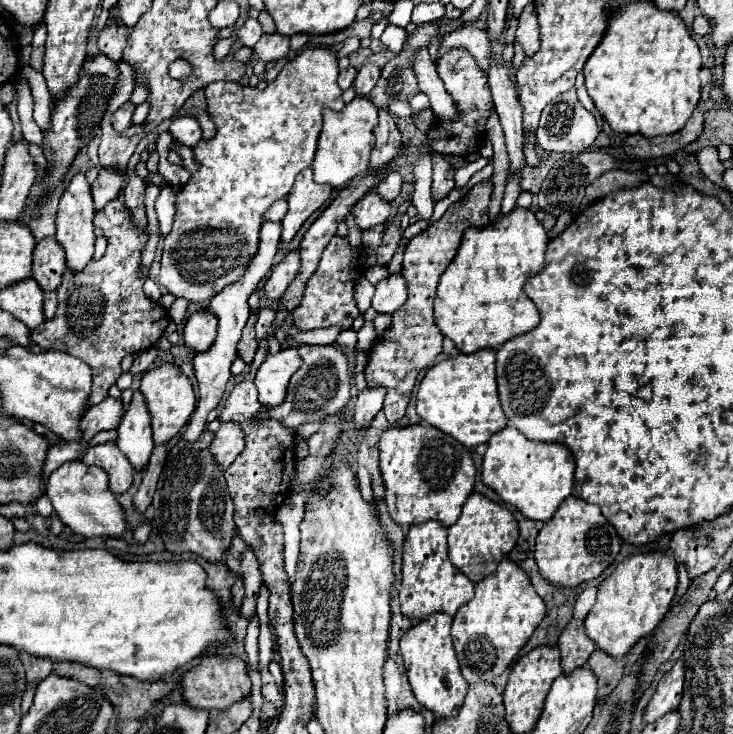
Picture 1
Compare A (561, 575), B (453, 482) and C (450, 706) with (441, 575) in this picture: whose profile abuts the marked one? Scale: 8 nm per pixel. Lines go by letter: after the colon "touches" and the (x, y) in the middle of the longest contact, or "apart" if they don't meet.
A: apart
B: touches (430, 520)
C: touches (435, 612)

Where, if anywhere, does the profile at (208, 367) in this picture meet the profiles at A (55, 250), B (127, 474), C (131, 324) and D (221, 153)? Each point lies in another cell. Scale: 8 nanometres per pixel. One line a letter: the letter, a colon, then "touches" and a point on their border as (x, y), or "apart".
A: apart
B: apart
C: apart
D: touches (247, 265)

